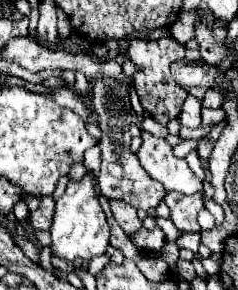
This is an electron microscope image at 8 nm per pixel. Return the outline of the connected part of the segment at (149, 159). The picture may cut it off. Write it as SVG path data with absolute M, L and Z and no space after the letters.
M141 132L141 138L143 144L137 156L153 180L161 182L167 190L181 194L203 194L201 180L191 172L183 158L173 156L173 148L165 138L155 138L147 132Z

